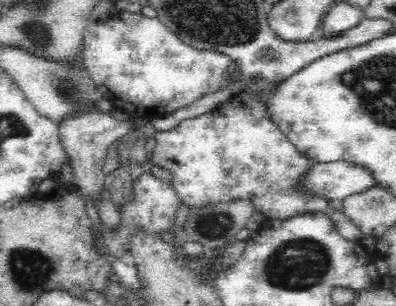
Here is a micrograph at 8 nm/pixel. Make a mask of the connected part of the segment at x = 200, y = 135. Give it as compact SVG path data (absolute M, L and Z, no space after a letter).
M256 76L248 88L230 96L214 110L214 114L182 120L182 124L170 132L156 132L156 146L150 162L170 170L174 190L190 208L206 206L210 202L252 200L254 210L268 216L268 220L290 220L300 214L320 212L334 222L340 236L356 242L356 238L364 236L362 230L352 224L342 210L334 208L330 204L332 200L310 194L300 186L302 176L314 162L302 156L268 116L268 100L274 90L276 84Z

